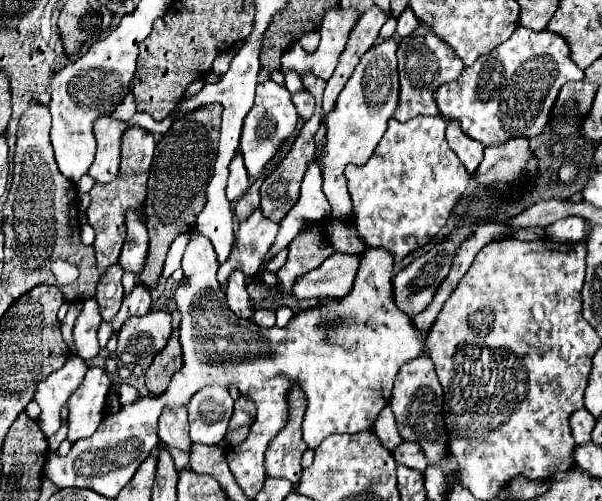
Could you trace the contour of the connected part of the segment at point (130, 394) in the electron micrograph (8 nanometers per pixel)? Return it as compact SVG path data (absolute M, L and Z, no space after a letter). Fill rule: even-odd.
M121 382L121 384L115 384L117 388L119 388L119 392L121 392L121 396L119 396L119 400L123 402L123 404L133 404L137 398L139 398L139 392L133 388L133 386L129 386L129 384L125 384L125 382Z

